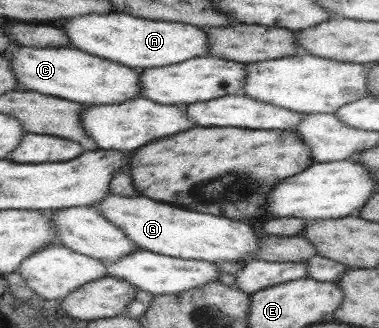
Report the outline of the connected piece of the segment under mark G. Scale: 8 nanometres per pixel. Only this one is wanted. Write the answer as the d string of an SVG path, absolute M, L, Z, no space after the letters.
M109 192L101 203L93 206L103 217L138 245L139 250L159 253L179 259L247 263L254 259L255 250L259 250L255 231L239 220L225 219L205 215L206 212L186 211L173 205L148 199L146 196L127 197Z

